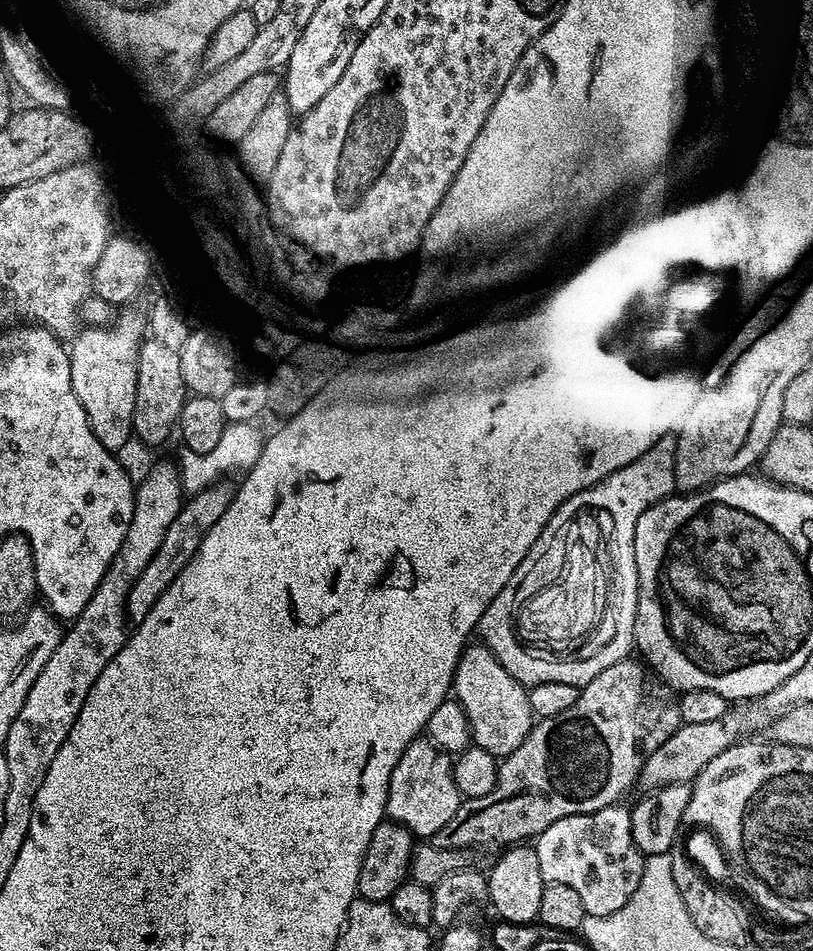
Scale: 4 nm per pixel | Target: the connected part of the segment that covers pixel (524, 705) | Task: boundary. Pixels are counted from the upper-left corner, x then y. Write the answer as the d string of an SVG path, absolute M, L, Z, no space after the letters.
M483 643L475 644L465 647L460 656L456 677L452 680L452 692L468 719L472 744L492 756L503 758L514 754L532 729L534 717L528 689L519 684L515 676L506 674L502 664Z

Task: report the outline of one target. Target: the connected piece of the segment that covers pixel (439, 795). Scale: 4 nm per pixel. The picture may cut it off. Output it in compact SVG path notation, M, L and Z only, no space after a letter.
M417 738L398 758L394 774L390 774L388 797L384 811L387 819L409 830L416 838L434 838L458 810L461 794L454 786L453 757L436 748L426 738Z

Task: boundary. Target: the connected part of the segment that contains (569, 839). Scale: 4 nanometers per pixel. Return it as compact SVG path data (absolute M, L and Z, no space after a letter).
M613 806L590 814L574 814L570 818L558 818L554 826L546 826L546 830L542 830L542 834L534 840L538 867L542 870L545 884L572 887L580 895L585 913L590 916L605 916L614 914L614 910L622 910L622 906L626 906L626 902L634 898L634 890L638 890L642 882L646 857L634 842L631 811L627 807L620 807Z

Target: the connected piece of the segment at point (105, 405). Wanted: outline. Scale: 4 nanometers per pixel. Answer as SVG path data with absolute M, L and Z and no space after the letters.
M132 310L121 311L124 313L109 328L88 328L84 333L81 331L71 341L73 344L68 358L72 389L90 430L94 438L98 438L98 442L102 442L102 446L113 454L119 453L119 448L127 442L128 436L130 440L133 435L136 362L146 332L145 321L128 311Z

